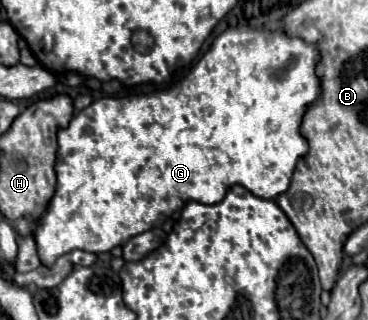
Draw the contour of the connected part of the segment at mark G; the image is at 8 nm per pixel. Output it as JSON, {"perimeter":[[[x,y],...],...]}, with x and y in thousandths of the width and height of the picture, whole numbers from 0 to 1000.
{"perimeter":[[[677,78],[660,84],[628,84],[606,97],[573,141],[573,153],[546,178],[546,191],[508,228],[503,247],[481,253],[476,266],[459,266],[454,278],[432,278],[410,297],[383,297],[383,303],[334,303],[334,309],[307,309],[307,303],[280,303],[226,347],[204,353],[188,397],[160,409],[160,478],[155,478],[155,509],[149,509],[149,541],[160,528],[160,566],[149,591],[149,616],[133,634],[128,666],[106,691],[106,716],[95,728],[106,803],[122,828],[139,828],[155,803],[193,791],[204,778],[242,784],[242,791],[285,791],[302,784],[307,772],[340,766],[356,741],[427,716],[448,697],[454,678],[465,678],[481,653],[492,653],[508,628],[541,628],[541,634],[595,634],[617,591],[633,578],[660,578],[682,603],[715,622],[753,622],[769,609],[785,578],[791,553],[807,522],[807,497],[829,491],[840,472],[834,434],[818,422],[818,384],[829,347],[872,303],[872,241],[861,234],[861,203],[872,191],[872,159],[861,134],[834,134],[818,116],[785,116],[774,91],[693,91]]]}

